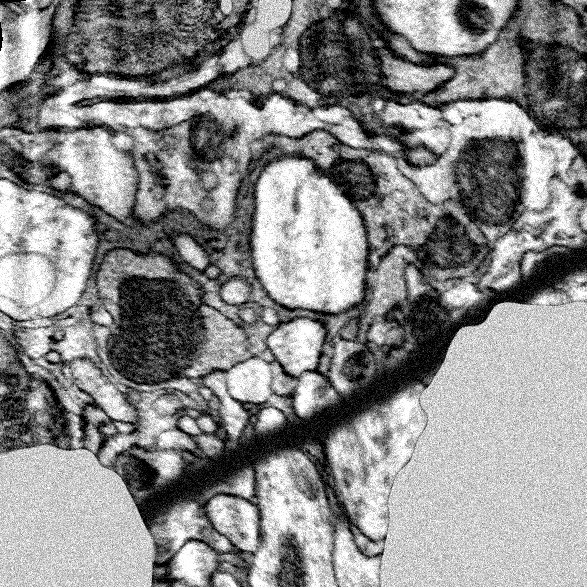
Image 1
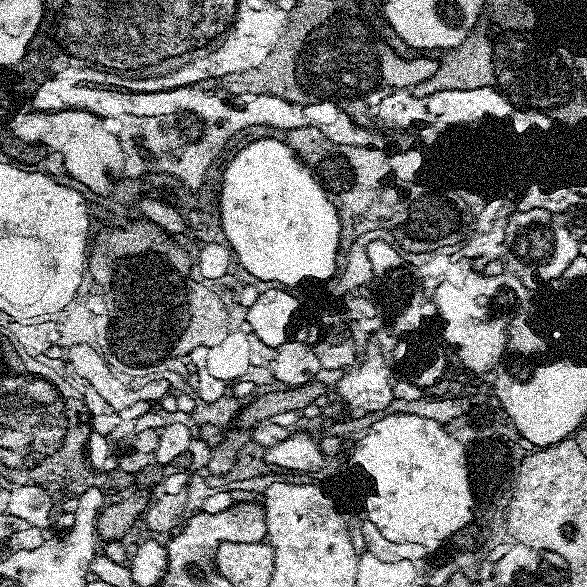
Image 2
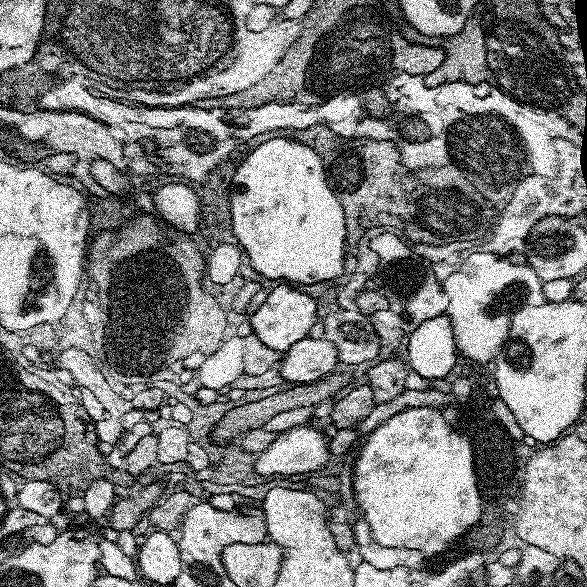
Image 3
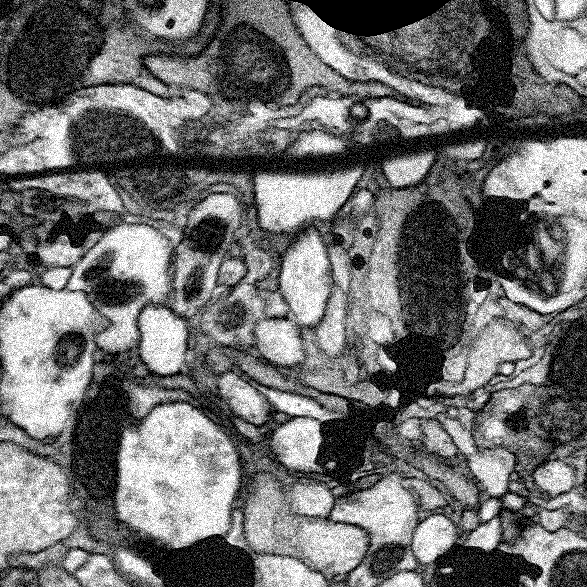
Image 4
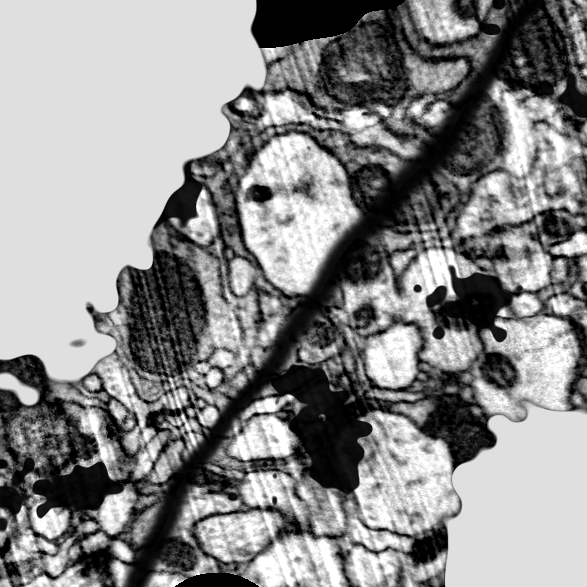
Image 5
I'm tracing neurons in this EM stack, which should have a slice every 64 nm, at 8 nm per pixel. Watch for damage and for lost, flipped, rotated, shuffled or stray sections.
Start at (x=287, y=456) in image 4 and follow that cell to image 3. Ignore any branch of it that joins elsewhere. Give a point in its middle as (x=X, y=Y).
(x=299, y=451)

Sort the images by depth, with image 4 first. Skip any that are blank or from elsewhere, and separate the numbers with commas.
4, 5, 3, 2, 1

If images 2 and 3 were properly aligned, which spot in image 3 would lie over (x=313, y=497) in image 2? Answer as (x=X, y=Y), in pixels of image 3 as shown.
(x=313, y=500)

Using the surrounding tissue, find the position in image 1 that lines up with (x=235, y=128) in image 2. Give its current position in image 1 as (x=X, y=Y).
(x=253, y=132)

